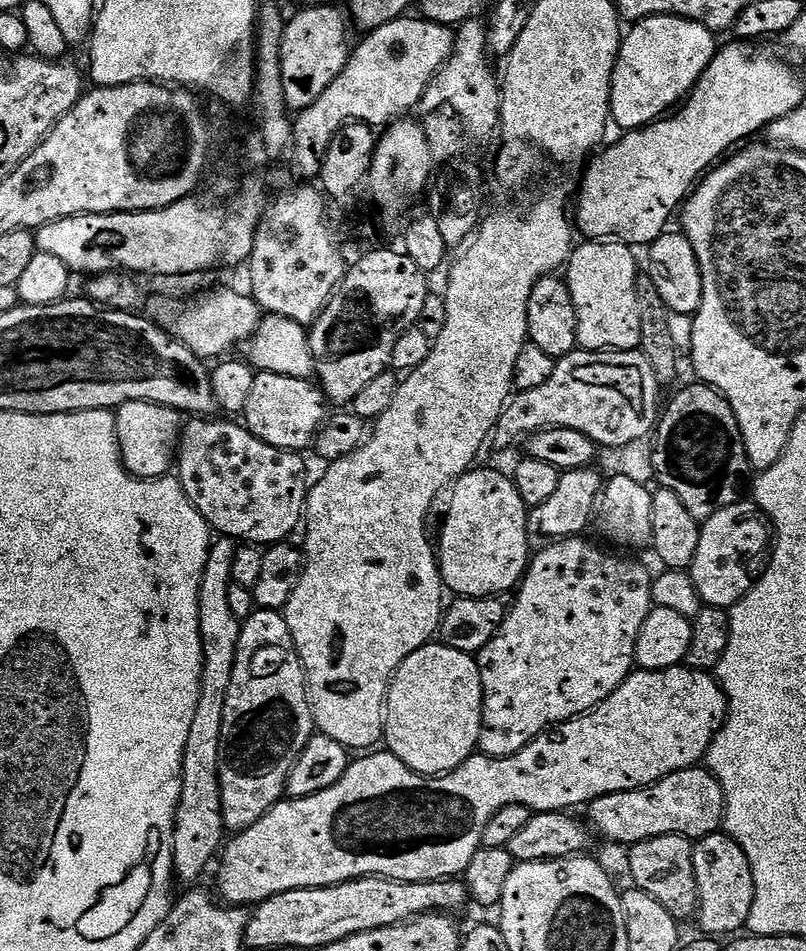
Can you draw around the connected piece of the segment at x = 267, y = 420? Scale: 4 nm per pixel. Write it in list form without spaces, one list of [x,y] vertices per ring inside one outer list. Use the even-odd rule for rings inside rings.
[[[257,371],[242,420],[255,436],[262,438],[262,442],[287,452],[303,453],[304,448],[313,447],[316,433],[324,426],[324,404],[326,397],[323,391],[311,379],[299,380],[283,374]]]

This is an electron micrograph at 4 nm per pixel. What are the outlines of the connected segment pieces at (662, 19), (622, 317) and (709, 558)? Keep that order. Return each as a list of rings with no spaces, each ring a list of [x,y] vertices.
[[[648,16],[645,20],[637,20],[627,29],[626,35],[620,41],[620,53],[612,75],[610,90],[610,120],[620,130],[635,130],[647,128],[655,124],[669,110],[675,109],[698,83],[700,76],[710,66],[717,54],[717,37],[706,26],[681,16]]]
[[[584,242],[573,251],[567,265],[566,283],[578,314],[577,345],[585,352],[630,352],[639,349],[642,330],[638,322],[636,256],[631,247],[619,242]]]
[[[748,498],[718,510],[711,518],[703,521],[690,575],[705,605],[731,610],[764,573],[773,540],[773,529],[761,505]]]

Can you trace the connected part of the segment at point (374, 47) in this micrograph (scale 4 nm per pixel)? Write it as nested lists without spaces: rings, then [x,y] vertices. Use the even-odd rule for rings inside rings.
[[[405,14],[367,33],[365,40],[353,47],[342,74],[330,82],[326,94],[310,107],[299,109],[292,126],[295,143],[290,160],[300,167],[302,175],[319,177],[326,150],[345,124],[359,122],[380,130],[407,117],[423,96],[425,99],[438,70],[450,58],[454,32],[451,27],[410,17]]]

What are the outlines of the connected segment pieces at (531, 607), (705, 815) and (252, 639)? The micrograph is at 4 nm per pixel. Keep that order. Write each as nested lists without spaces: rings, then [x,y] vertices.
[[[588,538],[558,540],[529,559],[524,579],[515,589],[516,601],[504,613],[498,634],[476,656],[482,674],[484,721],[479,751],[485,756],[509,756],[535,736],[602,703],[634,671],[636,643],[642,622],[652,613],[652,577],[636,560],[607,556]]]
[[[707,767],[683,768],[658,782],[649,784],[646,788],[599,796],[587,805],[586,812],[589,820],[587,823],[593,829],[596,827],[606,839],[613,840],[616,844],[624,844],[623,846],[633,846],[643,840],[659,836],[686,836],[695,842],[712,832],[721,831],[724,823],[724,791]]]
[[[257,610],[240,625],[238,650],[230,690],[226,694],[226,710],[220,739],[220,785],[222,786],[222,818],[225,829],[235,834],[254,826],[275,804],[279,804],[288,787],[288,775],[298,762],[306,742],[314,734],[312,701],[308,699],[308,677],[294,648],[290,626],[276,610]]]

